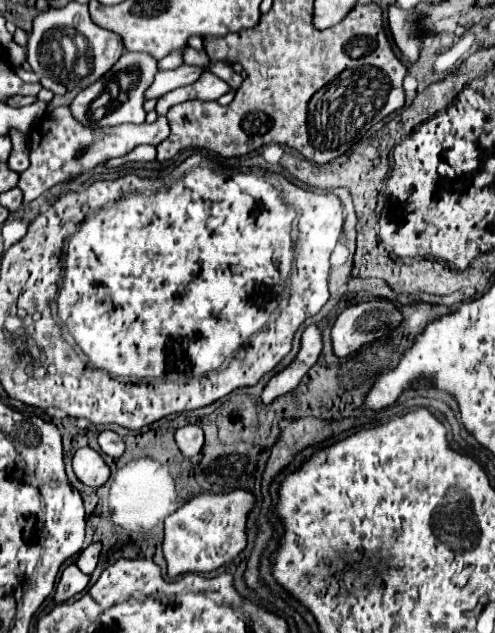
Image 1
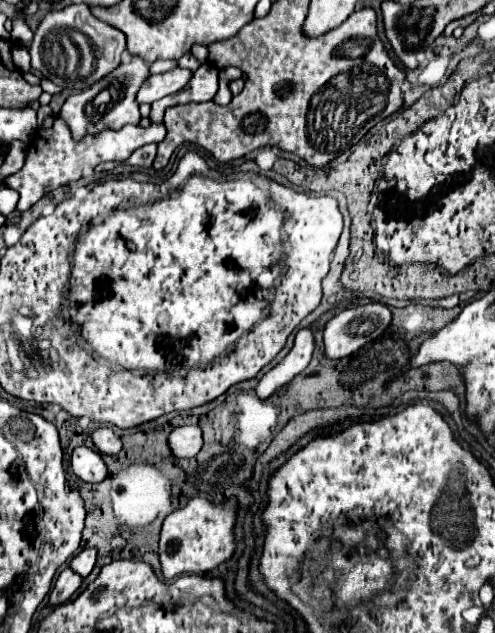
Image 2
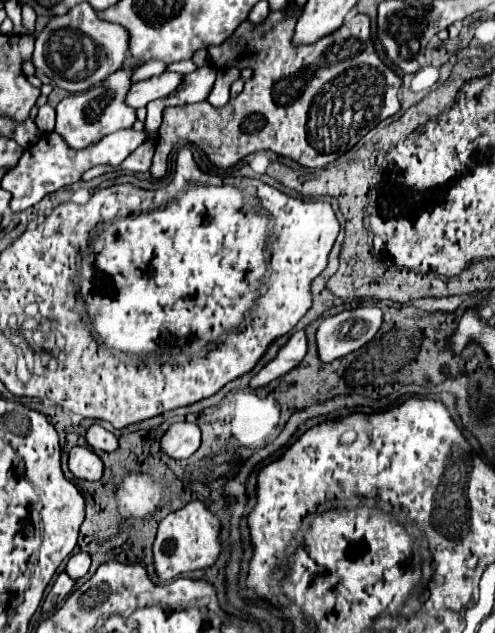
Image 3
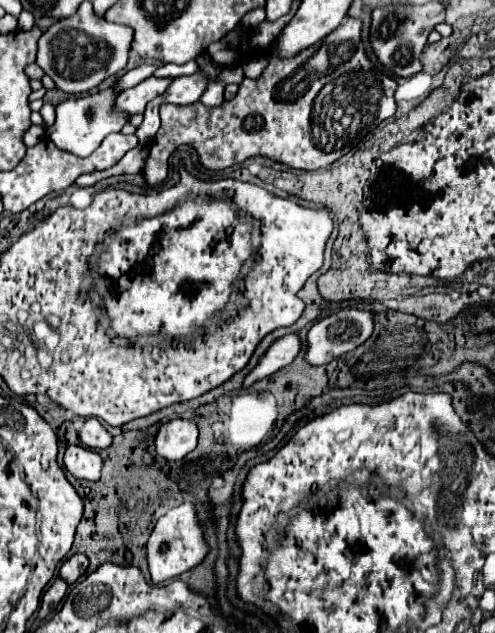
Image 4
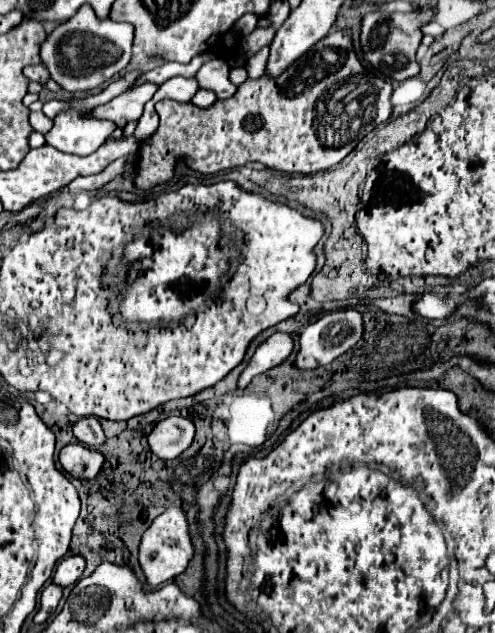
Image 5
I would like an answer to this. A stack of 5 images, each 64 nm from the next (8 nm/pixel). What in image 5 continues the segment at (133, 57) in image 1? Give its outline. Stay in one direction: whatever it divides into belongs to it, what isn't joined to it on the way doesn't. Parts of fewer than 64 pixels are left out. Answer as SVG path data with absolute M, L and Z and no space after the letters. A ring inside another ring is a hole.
M62 112L54 118L52 132L46 134L46 144L58 148L60 152L88 156L104 144L104 140L116 130L108 120L84 118L86 112Z

